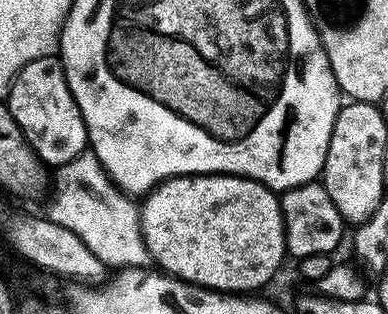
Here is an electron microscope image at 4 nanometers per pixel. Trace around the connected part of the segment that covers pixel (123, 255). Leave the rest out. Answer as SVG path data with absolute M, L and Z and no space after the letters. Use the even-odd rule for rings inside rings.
M86 150L81 153L69 164L60 169L63 175L71 180L81 180L89 188L89 196L101 206L95 206L93 212L87 212L97 216L91 218L89 226L85 228L76 228L75 234L83 238L87 250L95 254L110 269L120 270L123 268L145 268L150 263L151 257L149 248L145 245L145 235L141 232L141 213L138 205L132 204L130 197L122 192L113 182L113 177L106 172L105 167L99 162L99 158L92 150Z

